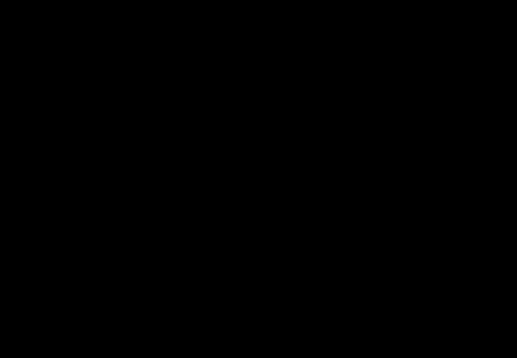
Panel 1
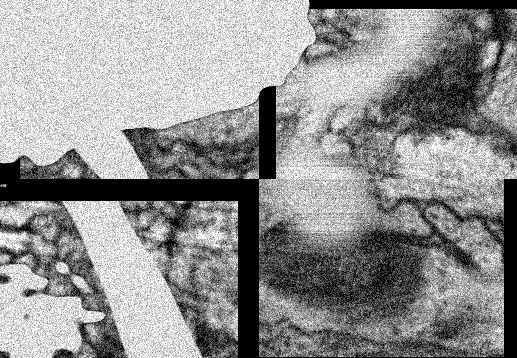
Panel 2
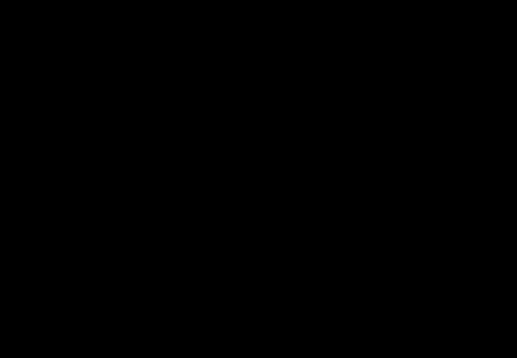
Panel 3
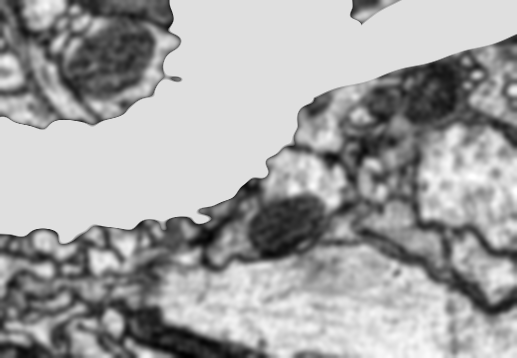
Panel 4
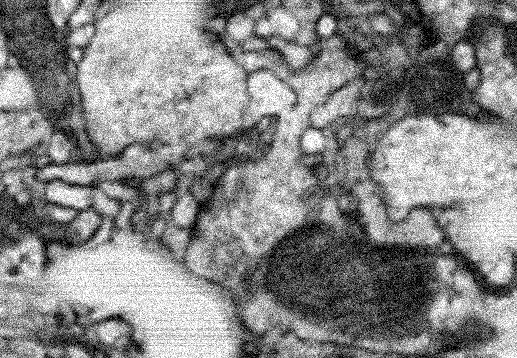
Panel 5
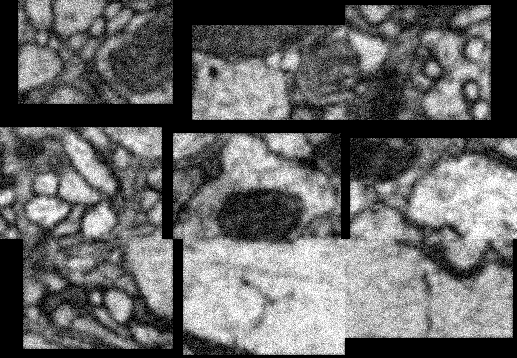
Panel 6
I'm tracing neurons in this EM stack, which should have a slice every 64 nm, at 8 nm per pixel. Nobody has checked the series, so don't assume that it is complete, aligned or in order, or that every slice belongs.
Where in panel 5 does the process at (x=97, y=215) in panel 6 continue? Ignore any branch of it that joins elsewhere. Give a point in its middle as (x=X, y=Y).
(x=102, y=204)

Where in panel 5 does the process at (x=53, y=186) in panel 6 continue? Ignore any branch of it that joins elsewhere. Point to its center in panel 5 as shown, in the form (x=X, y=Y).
(x=61, y=148)

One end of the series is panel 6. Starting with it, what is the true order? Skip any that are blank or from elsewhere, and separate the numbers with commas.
6, 4, 2, 5

